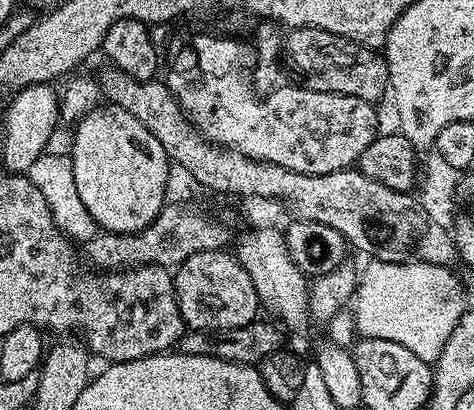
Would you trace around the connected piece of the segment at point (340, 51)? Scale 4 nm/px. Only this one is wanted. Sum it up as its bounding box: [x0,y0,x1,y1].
[284,26,389,102]

